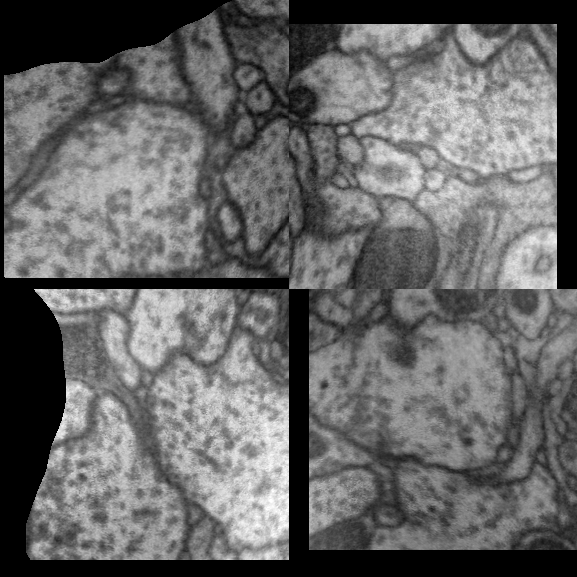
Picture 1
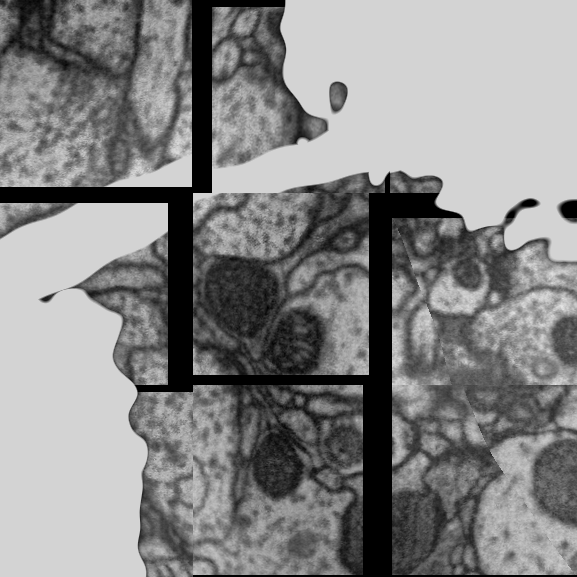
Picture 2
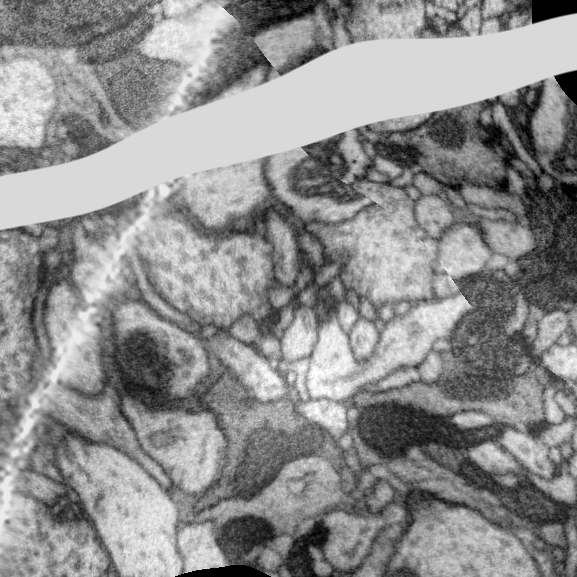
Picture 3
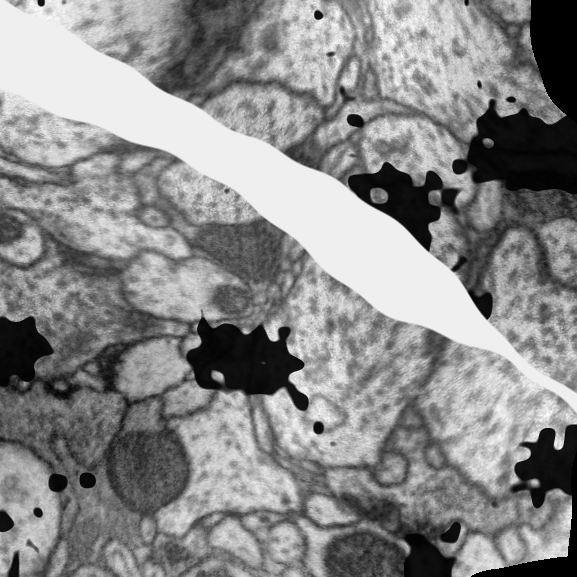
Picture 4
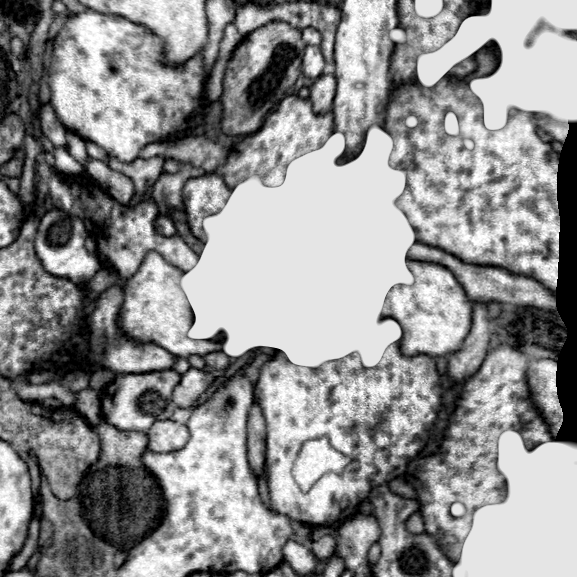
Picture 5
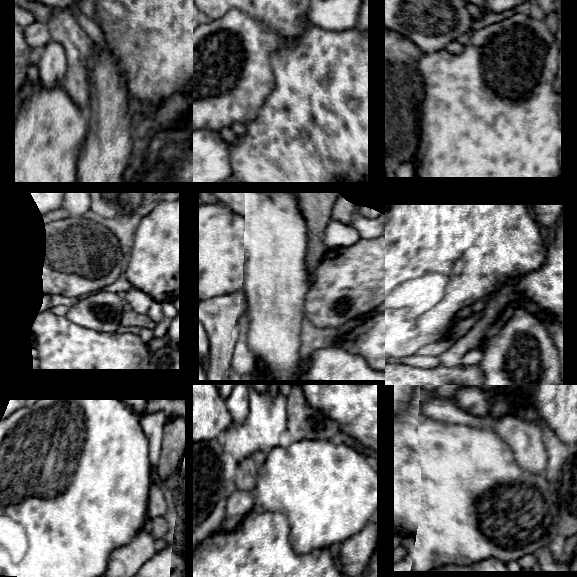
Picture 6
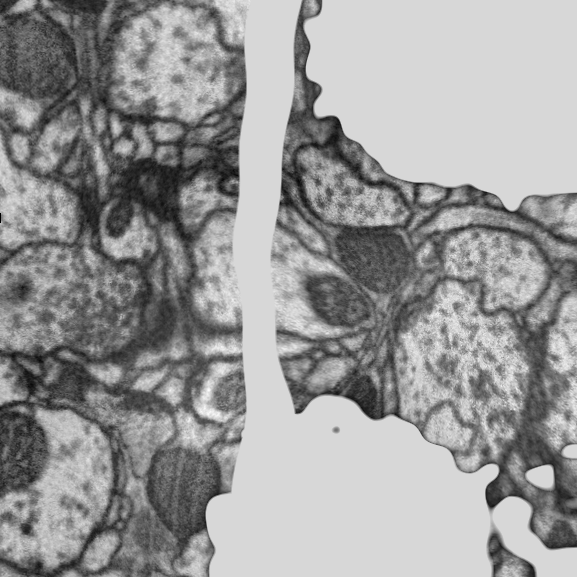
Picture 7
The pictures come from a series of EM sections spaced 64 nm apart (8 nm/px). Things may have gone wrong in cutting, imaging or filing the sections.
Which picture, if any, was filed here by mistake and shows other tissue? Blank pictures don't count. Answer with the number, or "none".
3

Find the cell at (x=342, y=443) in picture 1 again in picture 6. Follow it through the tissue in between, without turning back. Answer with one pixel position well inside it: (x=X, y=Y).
(x=34, y=175)

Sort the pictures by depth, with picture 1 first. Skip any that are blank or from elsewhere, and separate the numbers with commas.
1, 4, 5, 7, 2, 6

